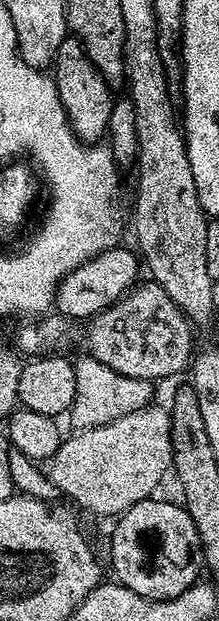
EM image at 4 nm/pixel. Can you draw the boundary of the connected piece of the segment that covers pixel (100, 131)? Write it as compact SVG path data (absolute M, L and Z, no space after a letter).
M67 38L59 46L57 56L51 65L53 84L59 90L59 102L63 102L63 110L73 127L73 133L82 144L90 146L98 143L106 135L113 109L114 93L91 58L85 53L81 41Z

